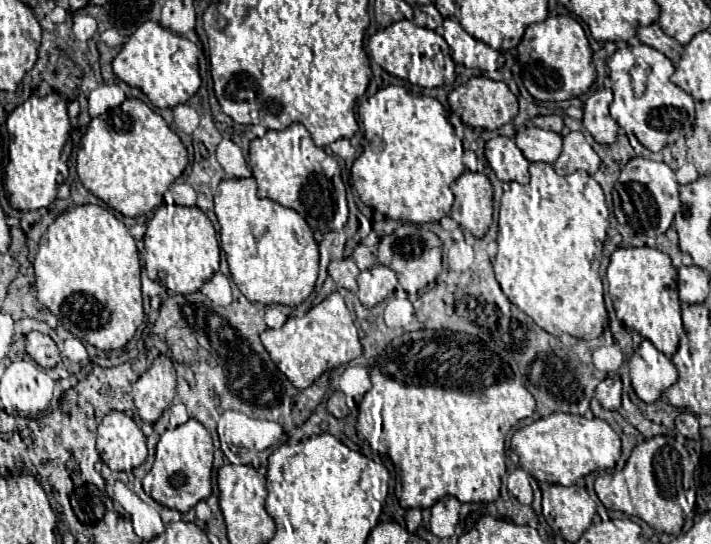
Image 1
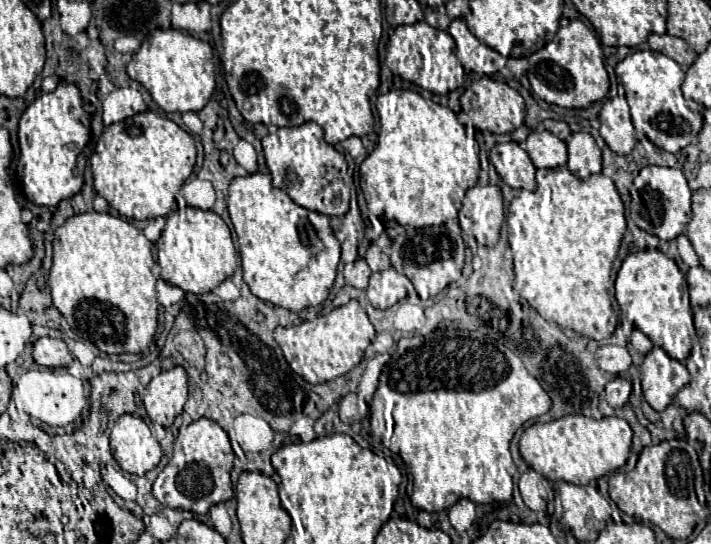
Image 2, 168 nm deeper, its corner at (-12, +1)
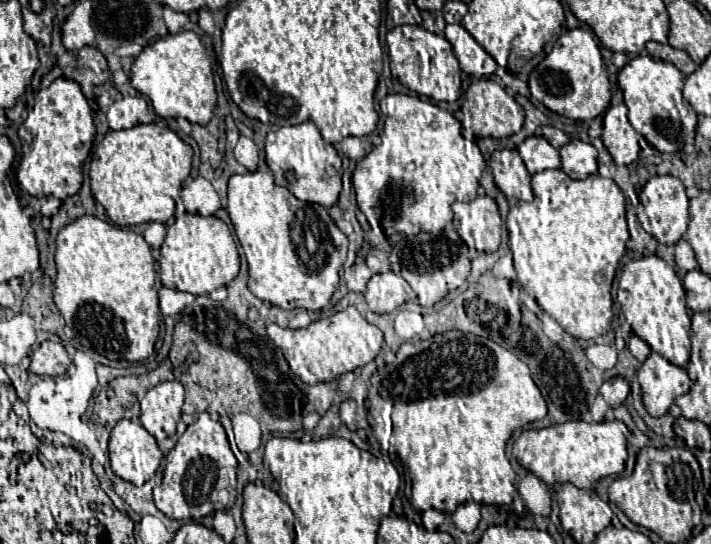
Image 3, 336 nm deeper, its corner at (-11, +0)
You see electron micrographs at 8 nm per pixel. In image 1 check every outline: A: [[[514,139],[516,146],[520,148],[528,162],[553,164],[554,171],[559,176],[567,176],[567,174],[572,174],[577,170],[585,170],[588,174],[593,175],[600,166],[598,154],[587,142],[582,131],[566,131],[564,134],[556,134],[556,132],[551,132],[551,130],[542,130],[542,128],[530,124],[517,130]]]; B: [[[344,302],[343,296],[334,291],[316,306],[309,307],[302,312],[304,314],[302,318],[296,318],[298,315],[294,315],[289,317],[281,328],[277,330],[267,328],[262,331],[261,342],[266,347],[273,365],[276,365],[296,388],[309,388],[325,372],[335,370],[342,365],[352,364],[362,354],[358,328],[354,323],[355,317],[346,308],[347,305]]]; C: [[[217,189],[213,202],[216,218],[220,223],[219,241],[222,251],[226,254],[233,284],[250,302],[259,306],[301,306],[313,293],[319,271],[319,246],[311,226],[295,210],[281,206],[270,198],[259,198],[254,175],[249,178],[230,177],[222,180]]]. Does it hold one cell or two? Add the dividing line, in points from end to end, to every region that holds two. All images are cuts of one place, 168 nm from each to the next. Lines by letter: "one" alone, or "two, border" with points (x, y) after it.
A: two, border (563, 134), (561, 150), (554, 164)
B: one
C: one

